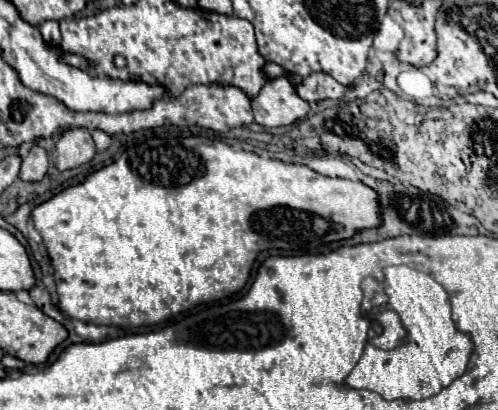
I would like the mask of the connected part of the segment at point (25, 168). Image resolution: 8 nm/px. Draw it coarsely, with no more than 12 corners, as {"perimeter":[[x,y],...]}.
{"perimeter":[[34,144],[22,160],[20,178],[40,182],[48,172],[48,152]]}

